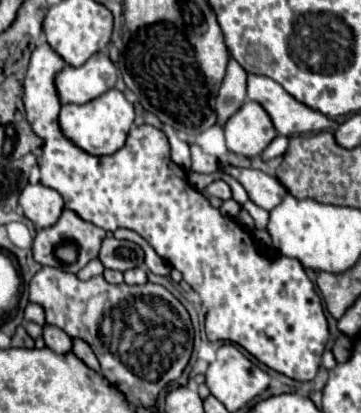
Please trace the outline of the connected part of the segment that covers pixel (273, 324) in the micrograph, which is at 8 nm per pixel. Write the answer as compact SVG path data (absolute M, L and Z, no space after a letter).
M42 44L32 52L28 74L24 78L26 116L32 130L40 138L44 138L42 156L38 160L42 172L40 182L48 188L54 188L64 198L64 206L76 212L82 220L112 232L116 228L138 232L164 262L180 270L184 280L194 288L194 292L200 294L200 300L206 306L208 340L238 344L256 360L280 374L286 374L300 382L312 380L320 368L322 352L328 342L328 322L324 316L322 300L300 262L296 258L278 254L276 250L268 250L264 254L264 248L260 248L248 228L236 224L234 218L224 218L200 190L188 184L186 172L180 166L172 164L170 144L162 130L146 124L134 126L126 138L126 144L118 152L108 156L92 156L76 146L70 138L66 138L58 124L58 112L62 104L54 84L54 76L64 66L64 58L56 50L52 50L50 44Z

